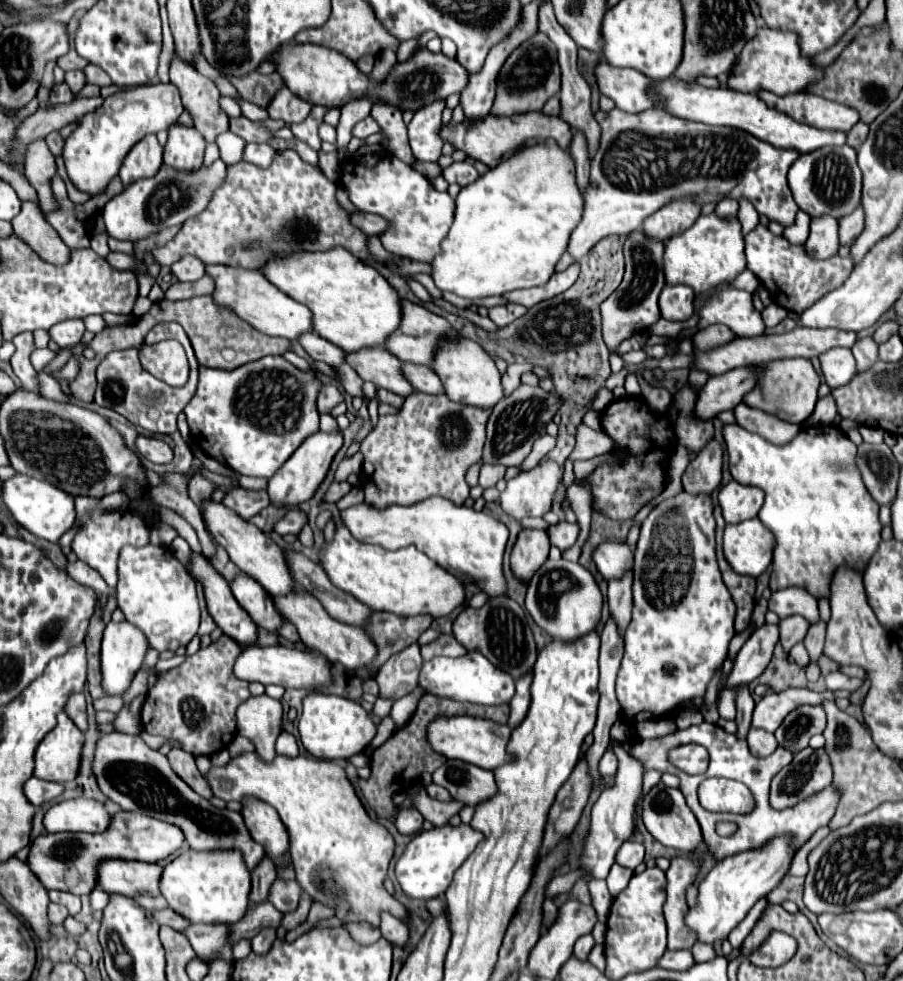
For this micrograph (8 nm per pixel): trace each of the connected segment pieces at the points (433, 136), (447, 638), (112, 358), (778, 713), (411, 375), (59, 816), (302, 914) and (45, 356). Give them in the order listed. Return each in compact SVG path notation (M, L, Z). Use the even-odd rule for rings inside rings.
M435 101L425 109L419 109L409 127L409 143L415 159L437 163L441 157L443 137L441 137L441 111L445 109L445 101Z
M439 635L437 641L431 641L431 643L427 643L427 645L421 647L421 657L425 661L431 659L431 657L437 657L437 655L461 657L465 653L467 653L467 649L463 649L461 643L453 635Z
M159 323L155 325L149 335L145 337L145 343L157 343L163 339L177 339L187 353L189 365L191 365L191 377L187 381L187 387L169 387L167 383L155 379L151 373L147 373L141 363L137 349L125 349L125 351L111 351L97 367L97 393L95 403L101 407L109 407L117 413L121 413L125 419L129 419L133 425L139 425L147 429L149 433L167 433L171 435L177 431L177 415L189 405L193 399L193 393L197 389L199 381L199 363L195 359L193 347L179 323Z
M787 689L781 693L765 695L753 711L753 729L765 729L769 733L775 733L777 727L783 723L785 715L803 703L823 703L823 701L835 701L835 693L831 691L809 691L809 689Z
M405 363L403 371L405 371L405 377L411 381L411 385L417 391L427 393L427 395L441 395L441 393L445 393L445 387L441 385L441 379L431 369L425 369L423 365L409 365L409 363Z
M71 799L55 803L45 813L45 829L47 833L103 833L111 825L111 813L105 803L95 799Z
M305 893L301 895L301 901L299 901L299 907L295 911L289 911L283 915L283 921L281 921L281 927L287 929L287 931L293 931L297 929L309 915L309 907L311 907L311 897L305 897Z
M37 349L31 353L31 363L35 365L37 371L41 371L53 357L55 357L55 353L51 349Z

